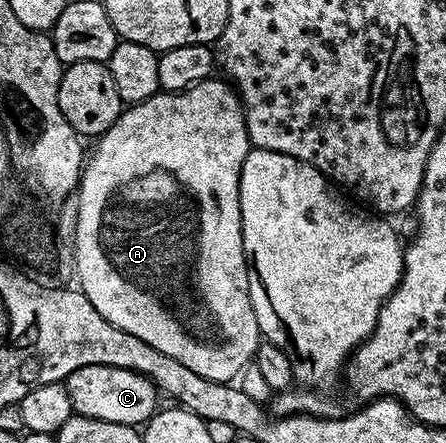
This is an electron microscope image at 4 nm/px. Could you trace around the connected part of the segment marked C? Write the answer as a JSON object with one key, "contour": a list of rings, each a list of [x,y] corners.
{"contour":[[[88,366],[74,371],[66,380],[73,414],[106,423],[143,426],[157,412],[156,385],[151,376],[134,369],[112,366]]]}

